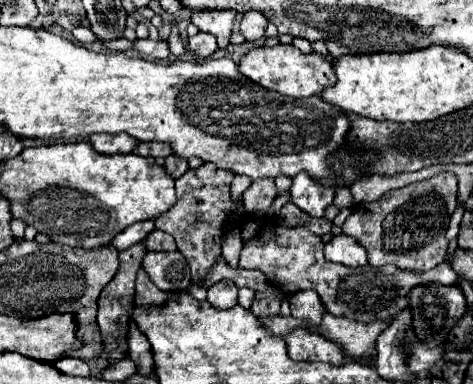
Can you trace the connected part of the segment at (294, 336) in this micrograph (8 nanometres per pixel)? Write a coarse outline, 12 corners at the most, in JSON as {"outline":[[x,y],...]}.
{"outline":[[298,328],[288,334],[292,360],[344,364],[330,340]]}

